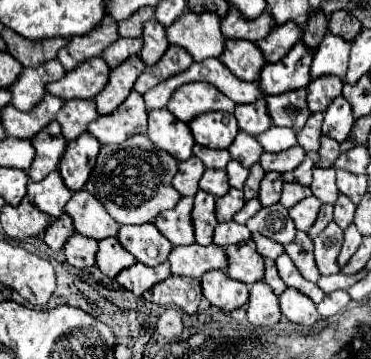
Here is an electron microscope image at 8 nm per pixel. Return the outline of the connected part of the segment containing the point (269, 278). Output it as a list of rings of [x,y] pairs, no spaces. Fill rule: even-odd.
[[[265,260],[265,282],[273,288],[273,292],[279,296],[287,286],[285,286],[285,282],[281,280],[281,276],[279,276],[279,272],[277,272],[277,268],[275,268],[275,262],[273,260]]]

